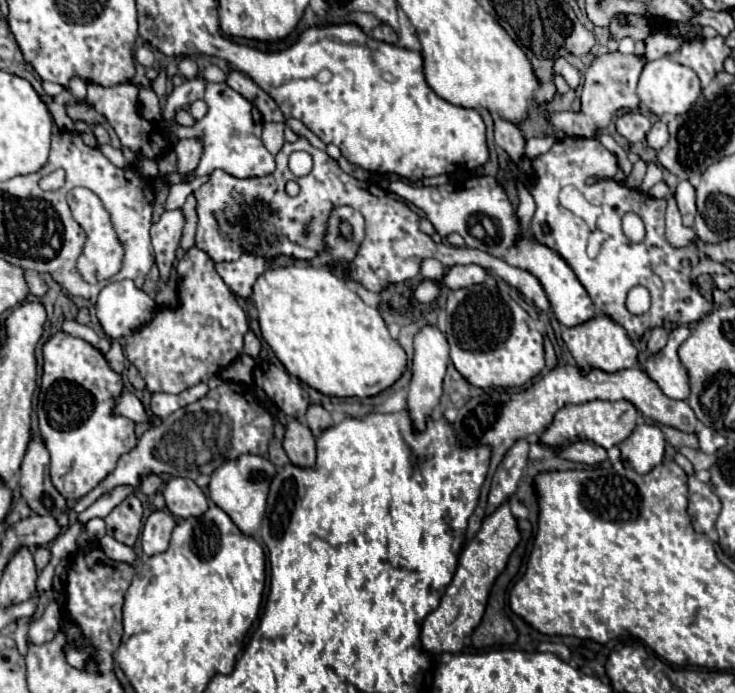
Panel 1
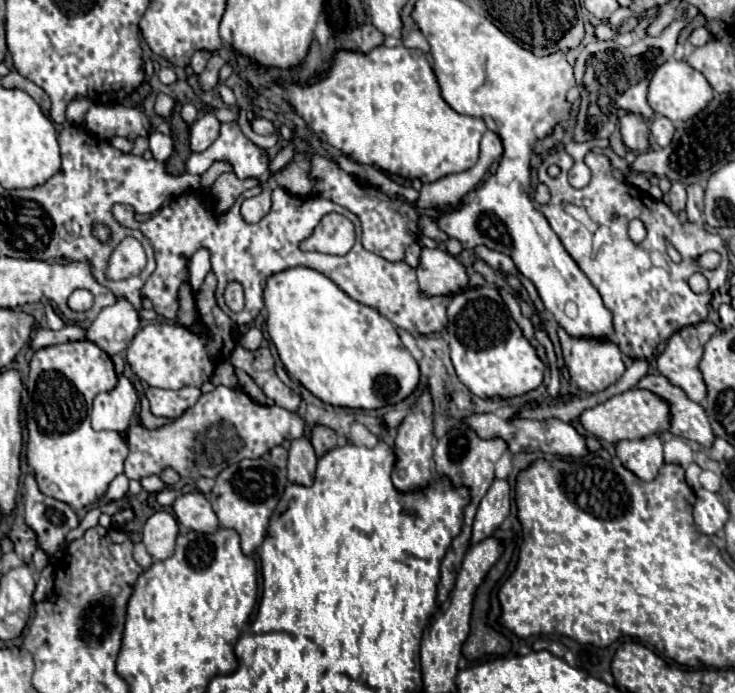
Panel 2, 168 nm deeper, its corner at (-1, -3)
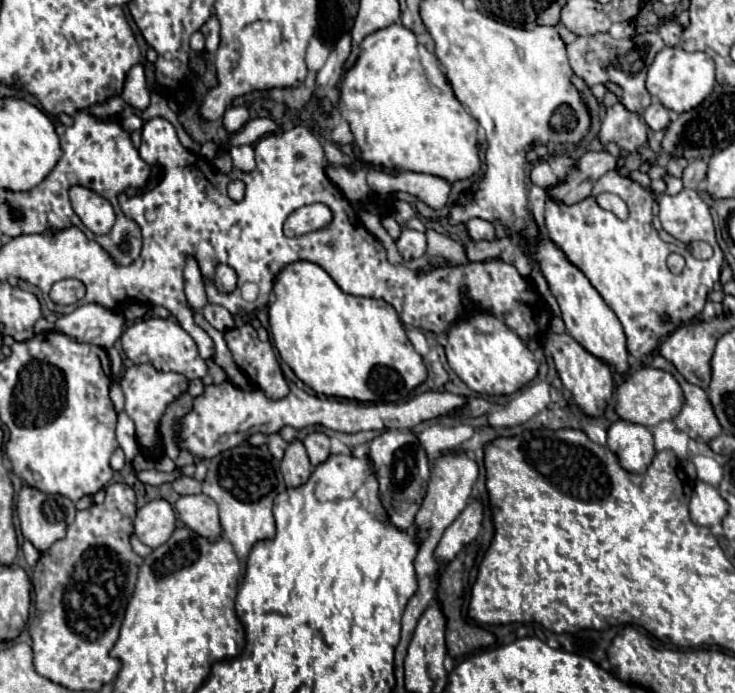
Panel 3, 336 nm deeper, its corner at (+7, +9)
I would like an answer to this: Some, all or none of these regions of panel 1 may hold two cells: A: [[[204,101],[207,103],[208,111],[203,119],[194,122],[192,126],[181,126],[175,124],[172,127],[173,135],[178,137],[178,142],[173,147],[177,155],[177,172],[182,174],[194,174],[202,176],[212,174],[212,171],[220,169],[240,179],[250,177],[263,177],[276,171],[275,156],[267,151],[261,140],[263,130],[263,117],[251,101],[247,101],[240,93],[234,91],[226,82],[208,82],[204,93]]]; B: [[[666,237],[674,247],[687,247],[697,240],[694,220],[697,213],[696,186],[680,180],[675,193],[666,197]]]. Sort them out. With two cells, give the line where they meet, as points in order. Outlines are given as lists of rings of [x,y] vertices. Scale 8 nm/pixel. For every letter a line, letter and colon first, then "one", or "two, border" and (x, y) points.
A: two, border (178, 140), (190, 136), (197, 136), (201, 139), (203, 149), (192, 173)
B: two, border (674, 195), (682, 223), (687, 227), (693, 228)

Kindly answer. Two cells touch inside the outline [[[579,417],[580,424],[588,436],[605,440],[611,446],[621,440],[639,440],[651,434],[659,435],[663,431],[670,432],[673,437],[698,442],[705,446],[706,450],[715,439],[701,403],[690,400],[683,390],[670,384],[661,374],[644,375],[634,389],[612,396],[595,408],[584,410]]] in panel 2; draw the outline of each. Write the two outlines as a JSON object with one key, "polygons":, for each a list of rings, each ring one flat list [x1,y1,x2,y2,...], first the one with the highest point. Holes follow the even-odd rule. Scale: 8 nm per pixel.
{"polygons":[[[661,374,644,375,635,388,649,390,668,404,670,419,667,432,673,437,692,440,709,449,715,434,701,403,690,400,683,390,670,384]],[[634,387,634,389,623,394,612,396,595,408,584,410,579,417,580,424,588,436,605,440,605,442,614,446,621,440,639,440,639,438,645,438,645,436,651,436,651,434,659,435,659,433,667,431,670,414,668,404,660,400,660,397,652,394,649,390]]]}

